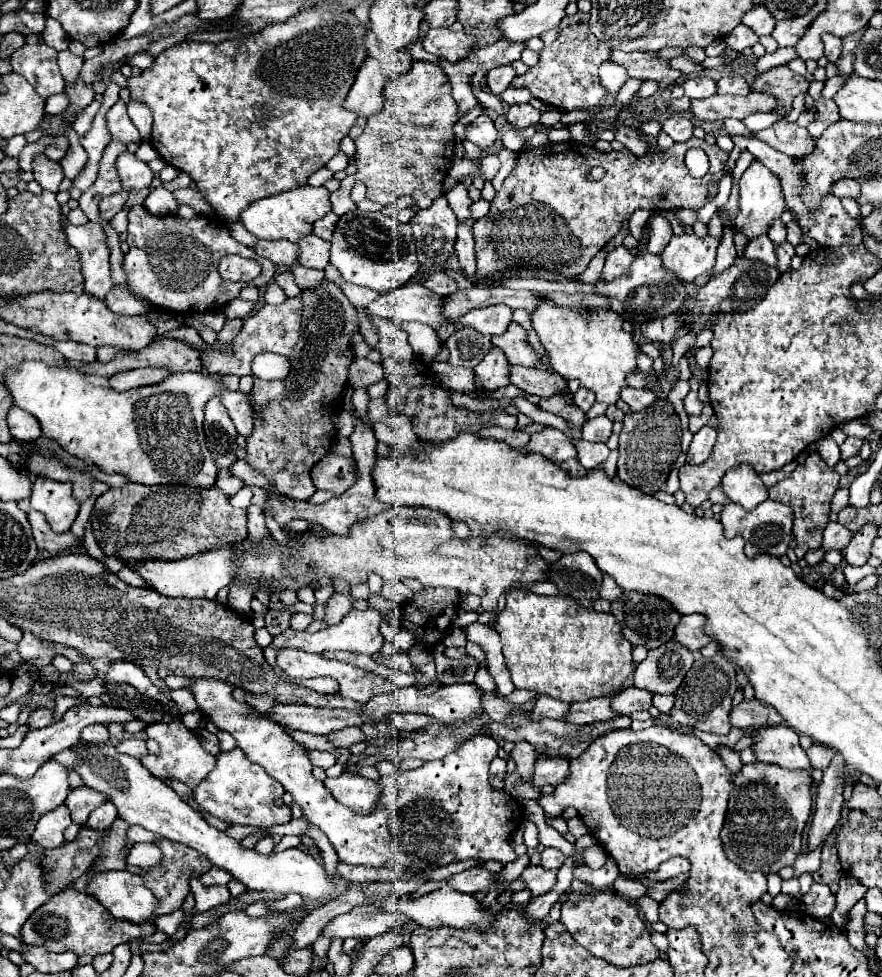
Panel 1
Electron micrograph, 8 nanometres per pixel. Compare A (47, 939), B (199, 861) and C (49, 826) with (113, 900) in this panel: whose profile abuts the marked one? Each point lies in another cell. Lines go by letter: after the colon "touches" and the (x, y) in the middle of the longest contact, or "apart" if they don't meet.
A: touches (111, 913)
B: touches (151, 893)
C: apart

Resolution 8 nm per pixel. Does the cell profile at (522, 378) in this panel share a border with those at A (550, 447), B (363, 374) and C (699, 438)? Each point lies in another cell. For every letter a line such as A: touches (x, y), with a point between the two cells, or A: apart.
A: apart
B: apart
C: apart

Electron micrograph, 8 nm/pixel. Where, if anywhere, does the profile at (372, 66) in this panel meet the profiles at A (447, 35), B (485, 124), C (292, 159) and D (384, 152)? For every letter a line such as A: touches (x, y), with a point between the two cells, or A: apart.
A: apart
B: apart
C: touches (350, 89)
D: touches (382, 106)

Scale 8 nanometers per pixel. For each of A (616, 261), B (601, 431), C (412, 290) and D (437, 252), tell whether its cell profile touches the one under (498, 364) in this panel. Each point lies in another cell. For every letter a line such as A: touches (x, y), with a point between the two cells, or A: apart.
A: apart
B: apart
C: apart
D: apart

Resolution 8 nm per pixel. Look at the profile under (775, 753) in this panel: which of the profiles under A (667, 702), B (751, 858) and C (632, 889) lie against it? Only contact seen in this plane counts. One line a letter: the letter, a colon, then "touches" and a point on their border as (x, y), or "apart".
A: apart
B: touches (783, 767)
C: apart

